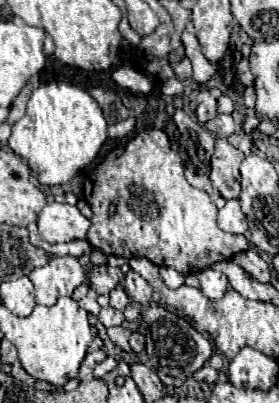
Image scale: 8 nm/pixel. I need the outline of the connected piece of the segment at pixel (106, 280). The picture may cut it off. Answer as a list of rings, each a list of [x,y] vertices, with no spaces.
[[[94,266],[92,272],[90,272],[90,286],[92,286],[98,294],[108,294],[108,292],[114,290],[122,280],[124,280],[124,274],[122,274],[120,268]]]

